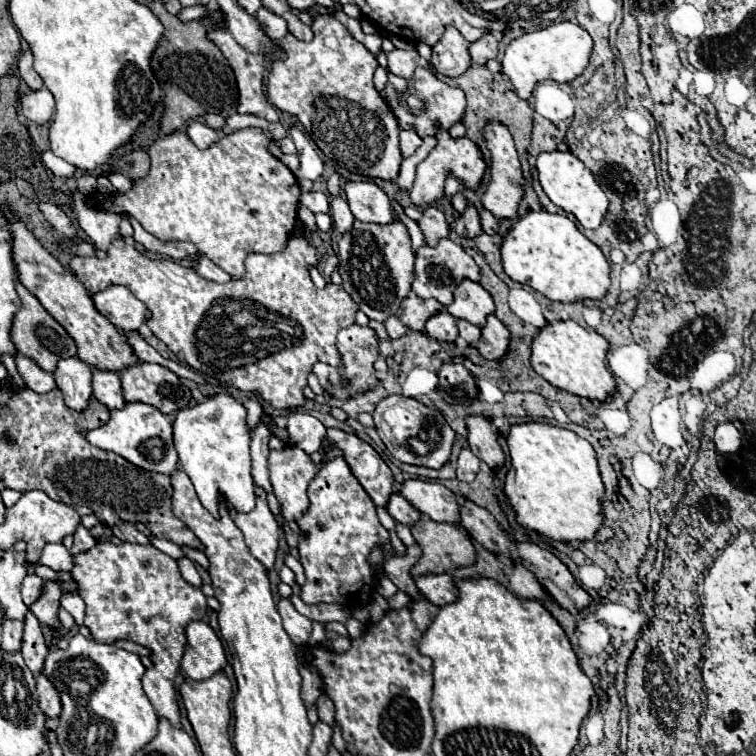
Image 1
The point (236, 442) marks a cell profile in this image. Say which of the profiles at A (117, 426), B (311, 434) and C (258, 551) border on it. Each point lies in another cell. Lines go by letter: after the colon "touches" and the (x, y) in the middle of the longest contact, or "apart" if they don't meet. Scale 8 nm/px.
A: touches (173, 442)
B: apart
C: touches (254, 505)

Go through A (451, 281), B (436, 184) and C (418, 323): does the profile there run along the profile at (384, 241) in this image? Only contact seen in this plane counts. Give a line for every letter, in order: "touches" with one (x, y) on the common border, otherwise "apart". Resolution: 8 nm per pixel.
A: touches (413, 270)
B: apart
C: touches (401, 300)

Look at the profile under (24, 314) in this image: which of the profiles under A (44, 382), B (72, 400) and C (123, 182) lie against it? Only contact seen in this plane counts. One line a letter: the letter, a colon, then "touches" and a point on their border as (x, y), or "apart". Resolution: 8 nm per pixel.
A: touches (33, 360)
B: touches (60, 357)
C: apart

